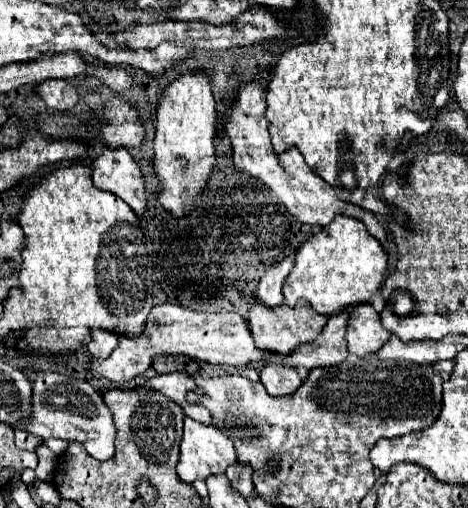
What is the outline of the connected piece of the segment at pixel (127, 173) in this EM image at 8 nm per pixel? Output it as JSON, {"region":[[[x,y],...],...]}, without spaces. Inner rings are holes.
{"region":[[[125,147],[107,149],[93,161],[93,185],[121,197],[139,217],[145,213],[143,177]]]}

